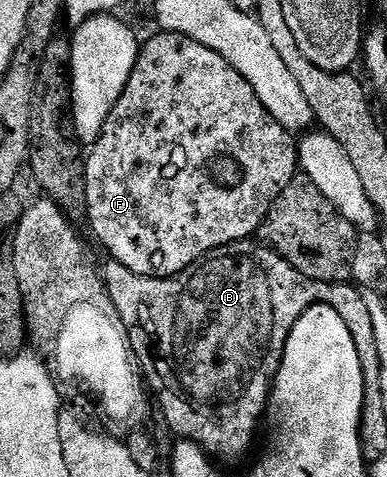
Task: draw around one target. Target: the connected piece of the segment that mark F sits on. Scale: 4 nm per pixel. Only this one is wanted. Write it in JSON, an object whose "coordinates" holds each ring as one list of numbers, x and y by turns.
{"coordinates":[[161,31,156,33,149,40,144,40,143,46,137,52,137,60,135,61,135,69,131,69,131,77,127,81,127,85,123,89,123,93,119,97,119,101,115,105,115,109,111,109,111,113,107,117,107,121,101,130,101,136,97,138,96,143,88,148,87,158,85,159,85,211,89,215,89,227,93,230,93,235,110,251,112,258,116,262,127,265,127,269,131,269,131,273,136,275,146,275,152,279,169,279,172,275,178,275,181,271,185,271,192,263,197,263,204,255,211,253,220,247,230,247,233,243,239,243,248,240,250,237,256,236,261,229,261,223,269,215,269,210,274,201,279,197,279,193,283,193,283,189,287,189,287,185,291,185,291,181,299,173,299,164,297,161,297,144,294,132,288,131,283,125,279,125,279,121,275,121,275,117,271,117,271,113,267,113,267,109,263,105,263,101,259,101,259,97,255,93,255,89,251,89,251,85,247,85,247,81,235,70,223,56,215,53,211,49,207,49,207,45,199,45,199,41,195,41,186,35,180,35,174,31]]}

